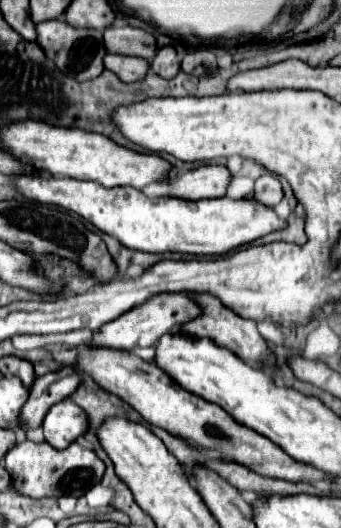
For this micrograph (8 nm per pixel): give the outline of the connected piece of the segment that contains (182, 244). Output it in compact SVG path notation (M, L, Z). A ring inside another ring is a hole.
M32 174L32 176L16 176L18 190L34 202L40 204L56 204L64 210L76 212L78 216L92 222L98 230L114 236L120 240L120 244L132 248L132 250L144 250L144 252L182 252L182 254L194 254L194 256L218 256L226 254L242 244L254 242L270 232L286 228L286 220L278 218L276 212L262 202L254 198L216 198L216 200L184 200L184 198L150 198L142 190L136 188L104 188L96 182L82 182L72 180L66 176L48 176L48 174Z

